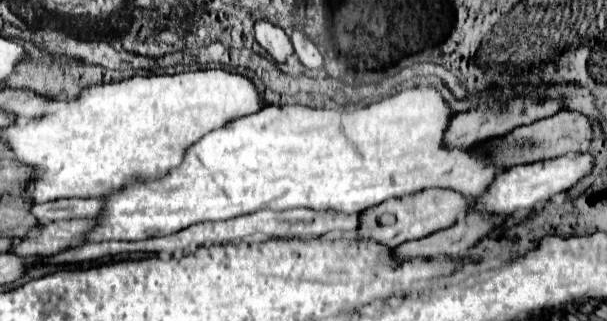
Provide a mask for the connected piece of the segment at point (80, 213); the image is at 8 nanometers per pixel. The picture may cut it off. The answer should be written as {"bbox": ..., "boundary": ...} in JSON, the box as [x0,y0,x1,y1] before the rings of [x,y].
{"bbox":[32,199,104,221],"boundary":[[[56,199],[48,203],[36,203],[32,213],[40,221],[60,221],[74,217],[96,217],[104,207],[102,199]]]}

